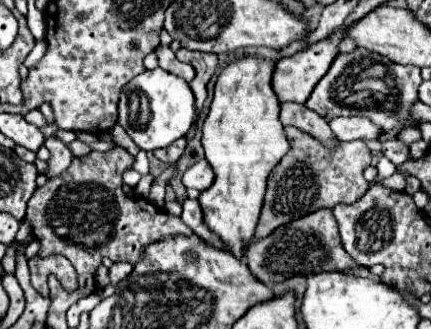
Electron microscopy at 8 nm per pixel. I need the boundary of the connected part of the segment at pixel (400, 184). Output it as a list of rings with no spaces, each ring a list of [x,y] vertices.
[[[394,173],[394,175],[392,175],[392,177],[388,177],[388,179],[376,177],[376,179],[374,179],[374,183],[378,183],[378,185],[388,185],[390,189],[404,191],[404,187],[406,187],[406,175],[402,177],[402,173]]]

